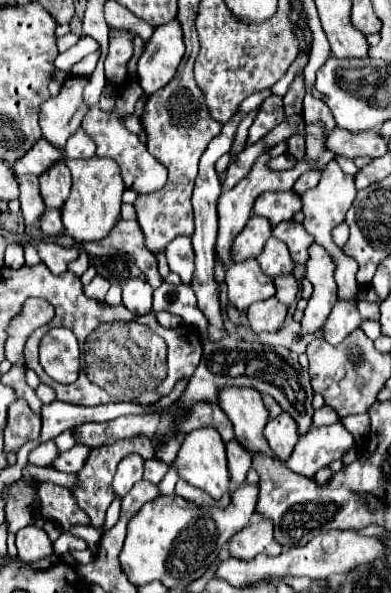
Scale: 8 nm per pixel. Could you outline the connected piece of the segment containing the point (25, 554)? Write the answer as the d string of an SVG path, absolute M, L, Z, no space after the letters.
M36 526L22 528L16 534L16 548L18 548L20 560L24 560L24 562L38 562L38 560L54 554L52 540L48 538L48 534L44 530L40 530Z

